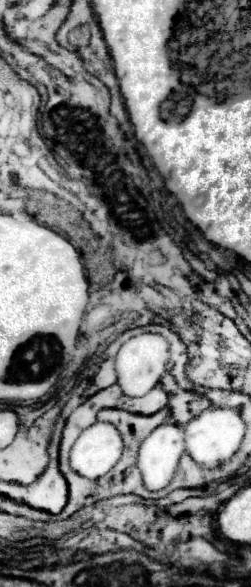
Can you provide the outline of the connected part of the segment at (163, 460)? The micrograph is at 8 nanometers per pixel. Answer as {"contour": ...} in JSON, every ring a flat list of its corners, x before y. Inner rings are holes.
{"contour":[[168,422,158,426,140,446,138,468,148,490,162,490,172,480,178,460,184,454,184,432]]}

